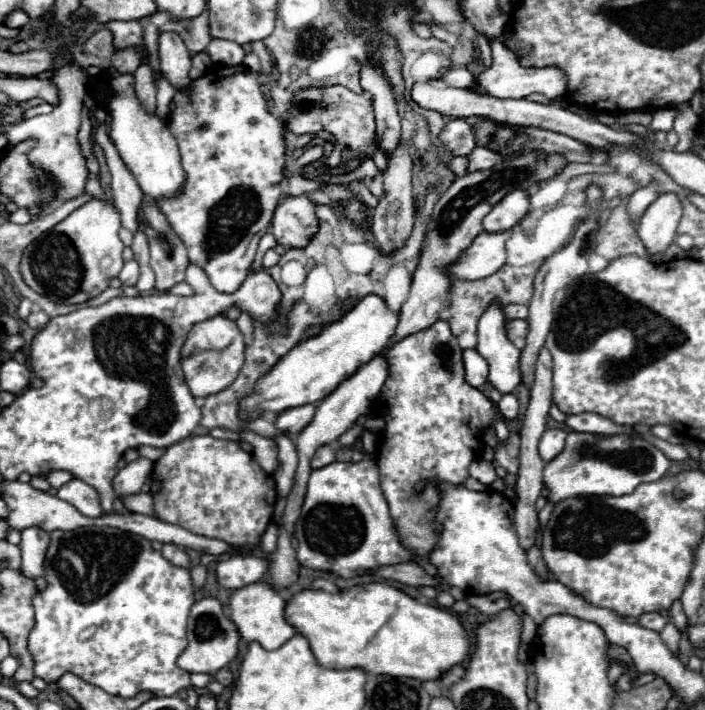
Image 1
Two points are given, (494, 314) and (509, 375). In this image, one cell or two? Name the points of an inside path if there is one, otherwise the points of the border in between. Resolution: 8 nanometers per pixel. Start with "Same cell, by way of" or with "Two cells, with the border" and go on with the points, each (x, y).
Same cell, by way of (496, 347)

